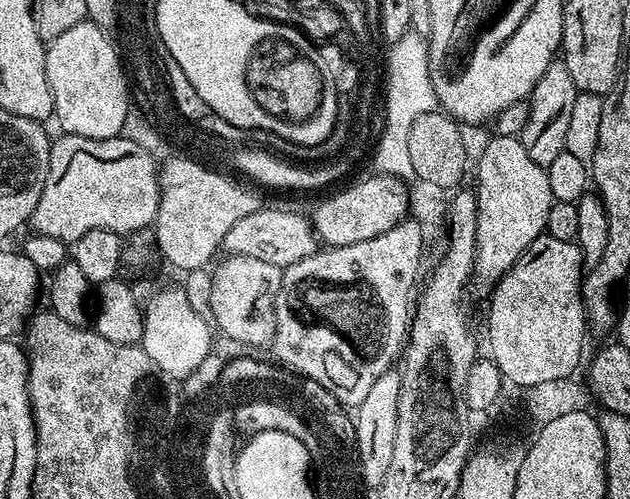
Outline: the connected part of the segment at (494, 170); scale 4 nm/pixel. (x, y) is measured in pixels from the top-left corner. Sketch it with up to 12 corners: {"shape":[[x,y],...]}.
{"shape":[[490,138],[473,177],[474,280],[493,287],[544,236],[547,170]]}

